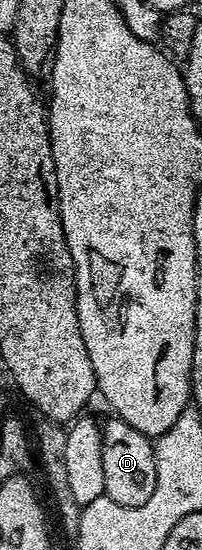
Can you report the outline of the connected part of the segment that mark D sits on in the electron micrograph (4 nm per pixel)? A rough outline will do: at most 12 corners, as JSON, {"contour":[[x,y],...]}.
{"contour":[[110,416],[102,426],[105,497],[148,504],[154,442]]}

